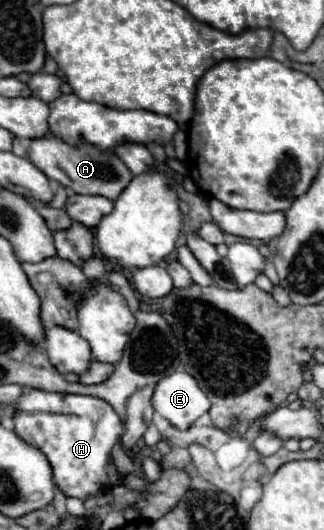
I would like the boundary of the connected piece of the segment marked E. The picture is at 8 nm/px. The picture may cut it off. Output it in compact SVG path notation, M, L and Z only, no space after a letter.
M176 371L158 381L152 403L156 413L178 429L188 429L210 409L208 397L186 371Z

